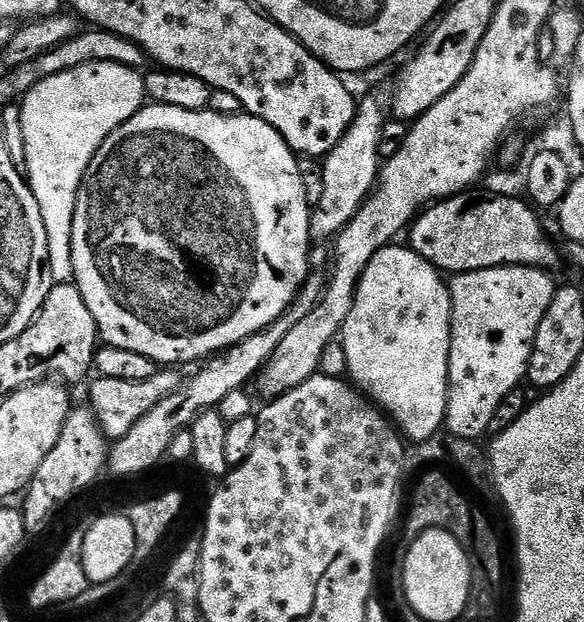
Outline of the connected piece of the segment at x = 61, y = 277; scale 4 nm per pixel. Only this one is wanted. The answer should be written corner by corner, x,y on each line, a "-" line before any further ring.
98,62
78,66
78,70
66,70
62,74
54,74
54,78
46,78
38,82
23,97
21,107
22,134
25,136
26,179
34,198
38,202
38,210
42,210
42,226
46,226
46,246
48,247
48,273
58,284
69,283
74,277
72,261
72,235
74,234
74,206
78,202
78,190
82,186
82,178
94,158
98,154
98,146
118,130
134,114
145,107
144,76
135,68
118,66
114,62

